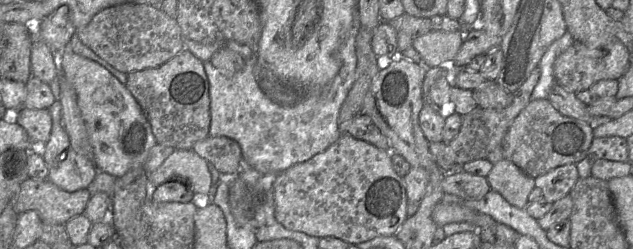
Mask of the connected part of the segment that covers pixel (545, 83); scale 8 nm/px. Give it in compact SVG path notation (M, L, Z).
M569 32L554 41L545 51L539 63L539 79L531 95L531 100L547 99L554 84L554 62L556 58L573 45L574 39Z

